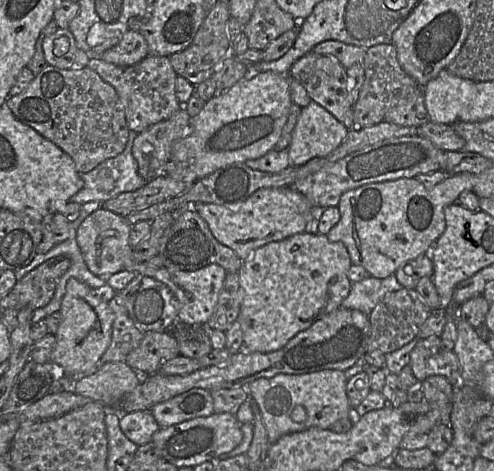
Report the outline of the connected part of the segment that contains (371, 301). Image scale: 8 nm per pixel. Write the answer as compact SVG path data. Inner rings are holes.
M395 274L383 279L367 277L352 283L350 293L341 306L346 309L359 310L369 316L387 294L402 288L403 286L398 282Z

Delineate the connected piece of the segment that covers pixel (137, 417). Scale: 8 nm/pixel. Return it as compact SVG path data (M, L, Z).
M149 410L124 413L120 416L120 428L124 435L136 445L145 445L160 429Z

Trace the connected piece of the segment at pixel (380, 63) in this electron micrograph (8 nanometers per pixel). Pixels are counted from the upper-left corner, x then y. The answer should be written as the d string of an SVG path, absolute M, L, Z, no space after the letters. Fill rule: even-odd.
M392 43L368 48L363 65L365 78L354 106L354 128L352 130L360 130L385 121L385 116L390 109L400 103L405 103L407 99L411 99L423 89L403 70L398 61L396 48Z

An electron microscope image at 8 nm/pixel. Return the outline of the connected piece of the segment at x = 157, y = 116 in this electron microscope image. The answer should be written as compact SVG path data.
M149 55L132 66L118 66L101 58L91 58L87 66L116 90L124 107L127 126L138 134L168 119L184 106L176 97L177 74L169 57Z

